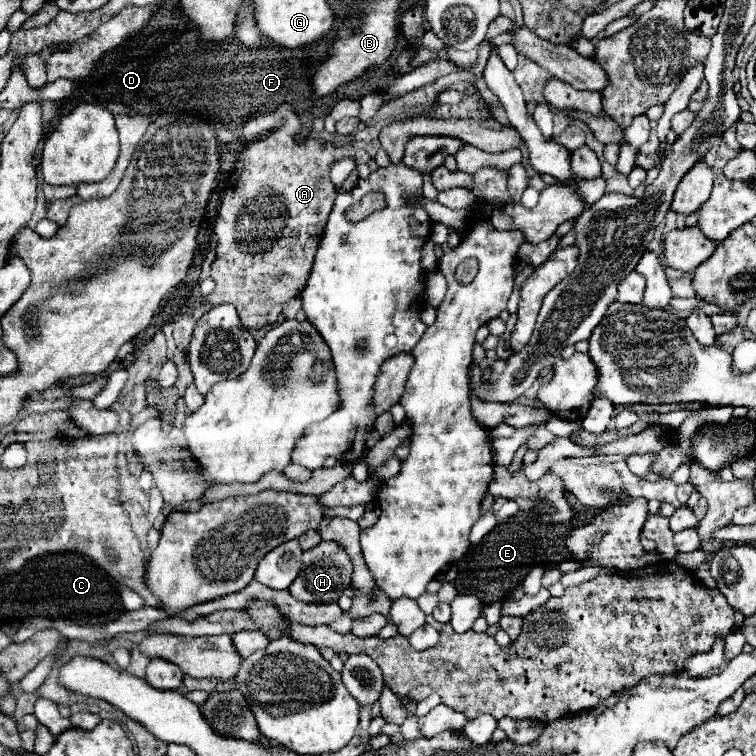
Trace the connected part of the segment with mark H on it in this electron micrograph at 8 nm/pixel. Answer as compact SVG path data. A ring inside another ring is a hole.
M322 541L318 547L304 551L304 571L300 571L296 583L292 583L288 591L298 601L328 605L328 603L336 603L338 597L348 589L350 577L352 577L352 563L348 555L344 555L344 551L336 547L336 543Z

